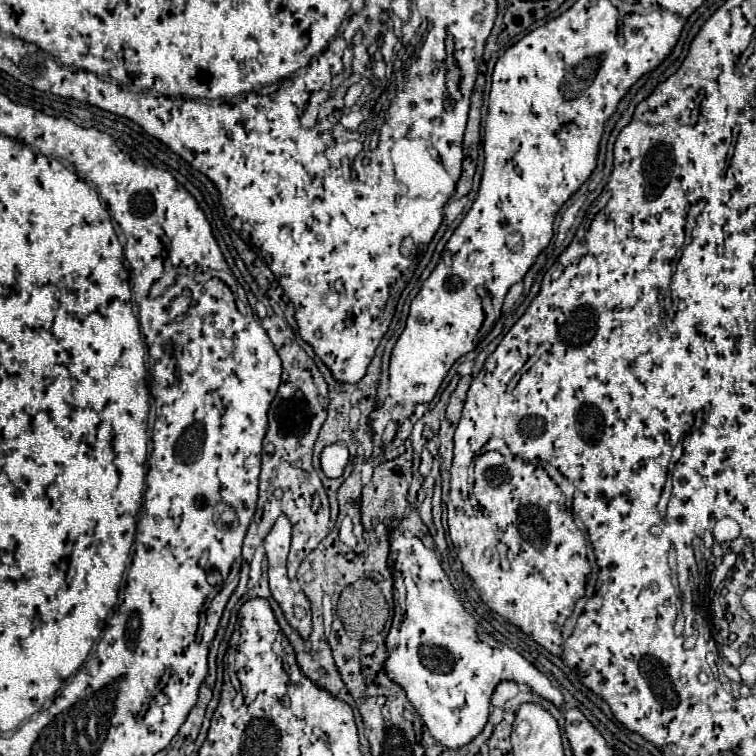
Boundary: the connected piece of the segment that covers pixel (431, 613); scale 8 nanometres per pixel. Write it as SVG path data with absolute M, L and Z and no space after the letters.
M399 530L389 532L389 558L387 566L393 574L393 600L395 600L395 614L389 634L385 636L387 658L383 664L383 672L391 678L391 682L399 684L417 714L427 724L431 736L439 740L447 748L461 748L469 744L485 726L489 718L489 700L495 686L503 680L513 680L517 684L525 684L537 696L553 702L557 708L563 704L563 696L559 688L555 688L545 674L541 674L533 664L529 664L517 650L503 644L503 650L497 650L487 644L485 630L475 622L475 618L465 612L463 604L459 602L447 574L441 568L435 552L425 548L423 542L415 536L403 536Z

